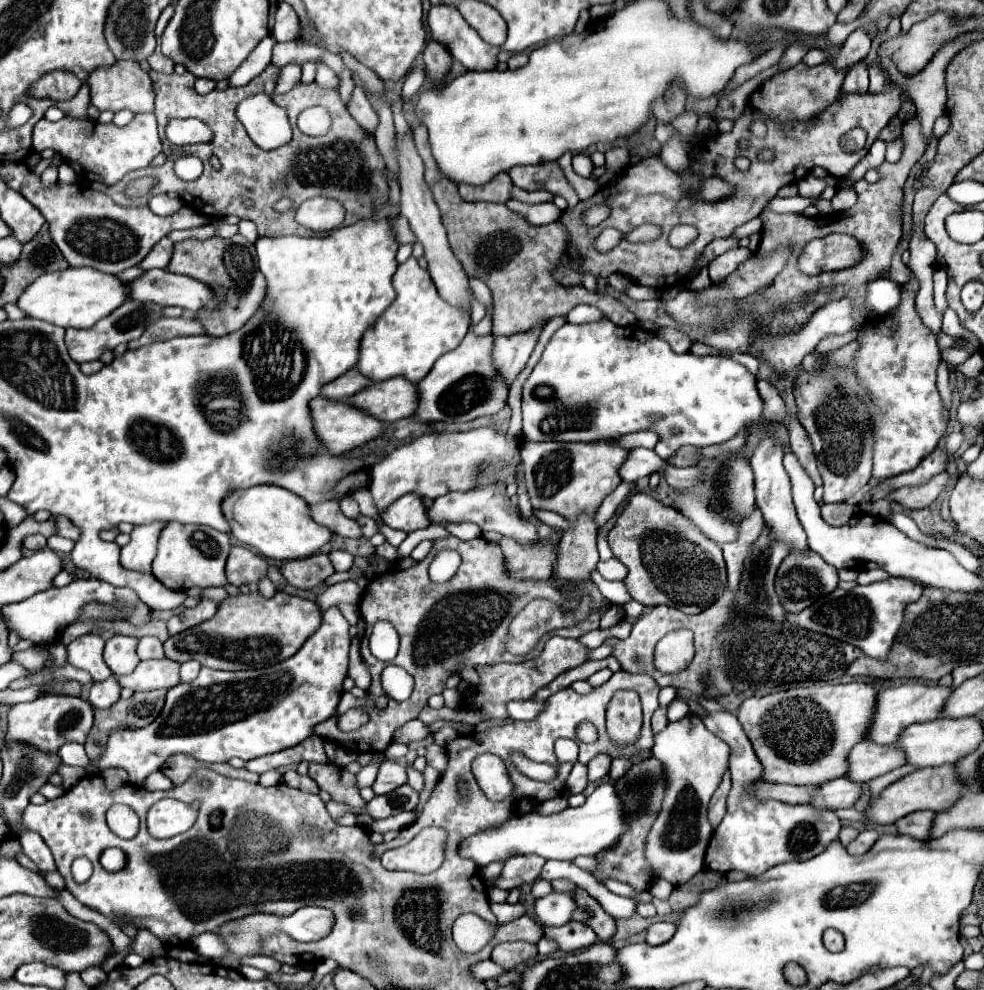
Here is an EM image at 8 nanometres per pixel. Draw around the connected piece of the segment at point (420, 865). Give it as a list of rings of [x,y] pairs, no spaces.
[[[432,826],[424,828],[406,846],[384,852],[382,866],[388,870],[408,870],[416,874],[430,874],[444,862],[444,846],[448,832]]]

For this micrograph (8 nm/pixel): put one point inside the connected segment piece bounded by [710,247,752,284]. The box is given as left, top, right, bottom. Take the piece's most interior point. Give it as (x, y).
(721, 267)

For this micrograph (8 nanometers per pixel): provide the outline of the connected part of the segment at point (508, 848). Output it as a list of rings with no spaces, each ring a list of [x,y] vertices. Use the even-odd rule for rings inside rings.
[[[604,782],[578,808],[566,808],[550,816],[540,816],[538,812],[520,814],[512,818],[510,824],[482,830],[480,834],[464,840],[460,844],[460,852],[462,856],[472,858],[478,868],[488,866],[490,862],[508,860],[512,854],[538,854],[546,860],[574,860],[576,856],[596,856],[612,848],[626,830],[628,822],[622,798],[612,782]]]

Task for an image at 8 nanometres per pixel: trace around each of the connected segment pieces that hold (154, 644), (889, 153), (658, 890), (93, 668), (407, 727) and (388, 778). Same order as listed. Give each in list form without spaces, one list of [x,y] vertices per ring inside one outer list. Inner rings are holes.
[[[144,636],[140,638],[138,644],[138,656],[140,660],[152,660],[152,658],[164,658],[164,650],[162,650],[162,642],[154,636]]]
[[[896,136],[894,140],[890,140],[890,142],[886,144],[886,160],[888,160],[889,163],[898,162],[900,156],[902,156],[902,148],[904,148],[902,136]]]
[[[656,880],[656,882],[652,882],[652,886],[648,888],[648,892],[654,896],[654,898],[662,898],[662,900],[668,900],[668,896],[670,896],[670,892],[674,890],[674,886],[672,884],[668,884],[666,880]]]
[[[84,634],[74,642],[70,642],[66,650],[68,650],[68,664],[86,670],[94,682],[102,682],[108,676],[112,676],[112,672],[102,660],[104,640],[98,634]]]
[[[418,718],[416,720],[410,720],[406,722],[404,726],[400,726],[402,732],[398,732],[396,736],[392,736],[392,742],[404,742],[404,744],[410,744],[410,742],[420,742],[428,736],[428,726],[422,724]]]
[[[380,760],[380,770],[378,770],[378,778],[374,782],[374,792],[376,794],[388,794],[396,788],[400,788],[402,784],[406,784],[406,768],[396,764],[396,762],[388,762],[388,760]]]

